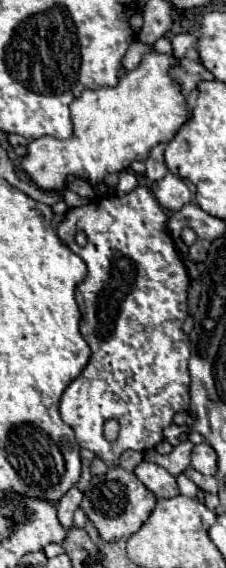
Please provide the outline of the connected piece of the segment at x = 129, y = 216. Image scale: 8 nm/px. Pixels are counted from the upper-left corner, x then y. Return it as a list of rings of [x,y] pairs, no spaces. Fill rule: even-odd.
[[[135,187],[123,197],[111,195],[83,207],[69,209],[65,219],[55,227],[61,243],[79,255],[87,265],[87,275],[77,285],[77,293],[81,295],[83,313],[79,329],[91,347],[89,363],[63,391],[59,413],[61,419],[75,431],[79,447],[93,451],[107,463],[107,467],[115,467],[119,455],[127,449],[153,449],[163,439],[163,429],[173,421],[173,415],[189,409],[191,377],[187,373],[187,361],[191,357],[191,347],[189,337],[183,333],[189,277],[183,269],[183,261],[175,257],[175,245],[167,233],[167,217],[167,209],[159,205],[147,187]],[[79,231],[87,235],[87,247],[79,247],[75,243],[75,235]],[[107,419],[115,419],[121,425],[119,437],[113,443],[103,437],[103,425]]]

